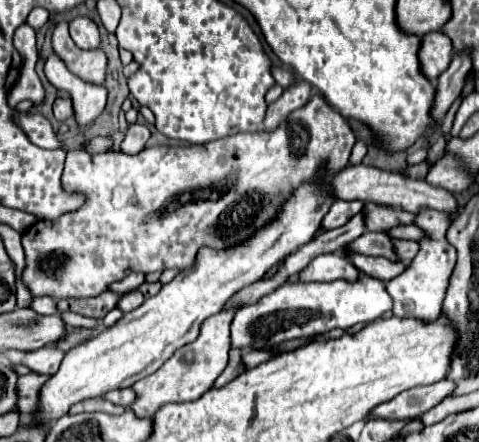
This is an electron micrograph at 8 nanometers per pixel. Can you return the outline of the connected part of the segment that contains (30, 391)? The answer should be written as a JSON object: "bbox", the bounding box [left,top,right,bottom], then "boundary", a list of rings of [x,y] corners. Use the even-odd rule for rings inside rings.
{"bbox":[16,373,48,421],"boundary":[[[28,373],[18,379],[16,411],[20,413],[22,421],[26,421],[30,415],[34,415],[36,405],[38,405],[38,391],[40,391],[42,383],[46,383],[46,379],[48,379],[46,375],[36,375],[36,373]]]}

